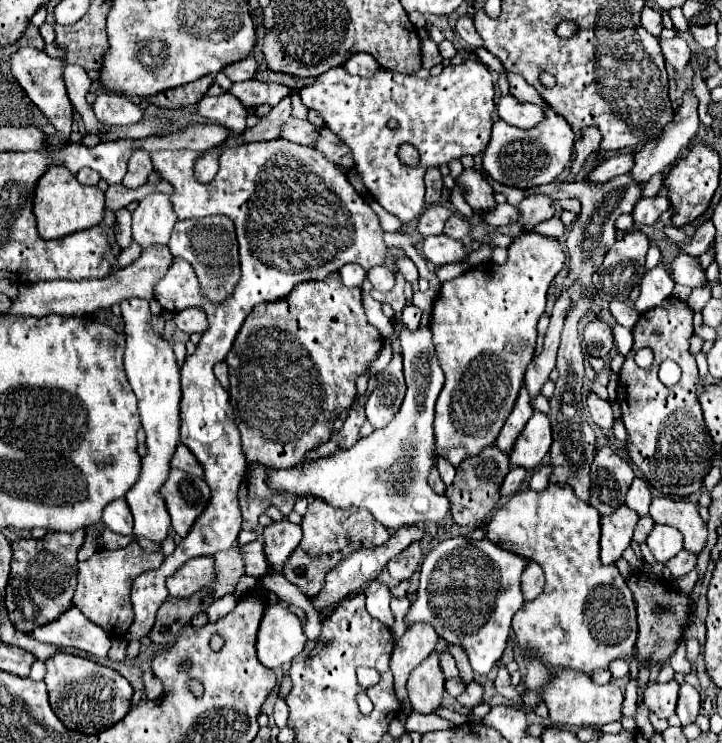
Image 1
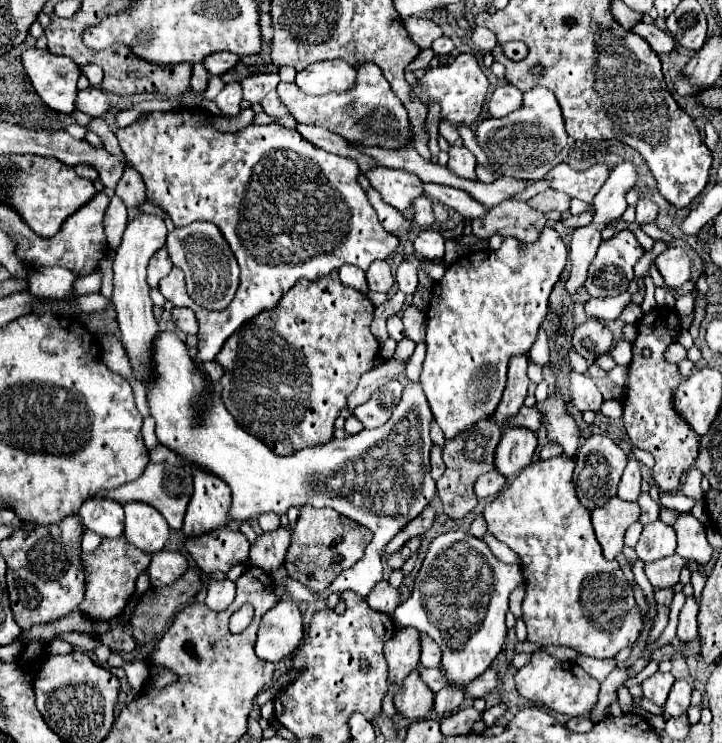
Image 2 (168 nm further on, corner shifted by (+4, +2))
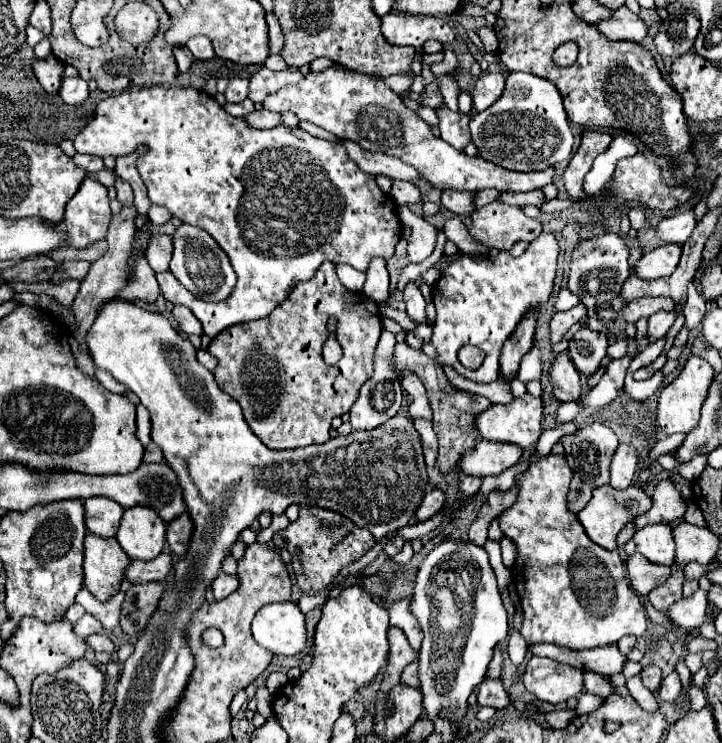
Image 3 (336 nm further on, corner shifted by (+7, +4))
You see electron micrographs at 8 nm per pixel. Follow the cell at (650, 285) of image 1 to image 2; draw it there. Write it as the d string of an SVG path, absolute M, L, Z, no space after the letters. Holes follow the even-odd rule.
M630 292L618 294L614 298L590 298L586 302L586 314L598 320L616 320L628 304L632 304Z

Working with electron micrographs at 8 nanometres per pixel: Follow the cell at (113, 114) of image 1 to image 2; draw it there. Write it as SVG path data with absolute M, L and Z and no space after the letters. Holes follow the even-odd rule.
M86 88L86 90L78 90L78 98L76 98L76 108L92 118L96 116L106 116L114 104L108 98L108 94L100 88Z

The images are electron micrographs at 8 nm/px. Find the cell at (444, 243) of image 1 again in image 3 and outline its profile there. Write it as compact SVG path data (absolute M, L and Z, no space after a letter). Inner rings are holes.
M399 206L399 218L403 224L407 224L411 228L411 236L407 238L409 240L407 260L411 264L419 264L427 256L431 256L431 252L435 248L435 240L437 240L435 226L429 224L427 220L423 220L421 216L413 214L407 206Z

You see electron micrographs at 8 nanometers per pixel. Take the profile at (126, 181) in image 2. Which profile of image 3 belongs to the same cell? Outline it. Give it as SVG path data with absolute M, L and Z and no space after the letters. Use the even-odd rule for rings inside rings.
M125 206L121 210L119 216L115 216L111 220L111 226L109 226L109 234L107 234L107 242L109 242L109 250L91 264L89 268L89 274L81 280L81 290L71 306L73 310L73 316L75 316L75 330L73 330L73 340L69 342L71 344L71 350L73 350L73 358L79 366L79 370L83 370L85 376L89 378L95 378L95 366L93 366L93 360L89 356L89 348L85 344L85 334L89 332L95 316L97 316L97 310L101 304L105 304L107 300L111 300L125 284L127 284L127 268L129 268L129 256L131 256L131 248L133 248L133 238L135 238L135 218L137 218L137 212L133 206Z

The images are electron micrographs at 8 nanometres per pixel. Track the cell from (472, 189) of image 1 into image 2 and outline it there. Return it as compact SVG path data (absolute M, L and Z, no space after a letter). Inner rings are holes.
M450 148L450 160L448 160L448 168L460 176L460 178L466 178L466 180L472 180L476 182L476 158L470 154L468 148Z

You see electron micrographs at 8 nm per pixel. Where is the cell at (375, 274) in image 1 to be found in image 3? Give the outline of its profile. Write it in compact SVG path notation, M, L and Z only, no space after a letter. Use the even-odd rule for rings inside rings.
M373 258L367 268L367 280L363 286L363 294L375 302L387 302L389 298L389 272L385 268L383 258Z

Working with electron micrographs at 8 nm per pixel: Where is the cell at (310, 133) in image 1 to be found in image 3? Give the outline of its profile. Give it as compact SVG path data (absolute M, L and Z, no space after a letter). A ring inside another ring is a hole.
M345 140L343 146L347 148L349 156L359 164L359 168L363 172L367 172L367 174L373 174L373 176L385 174L389 178L407 180L407 182L423 180L423 176L419 172L415 172L415 168L403 164L395 156L387 156L387 154L379 154L379 152L367 152L367 150L359 148L359 144L355 144L351 140Z

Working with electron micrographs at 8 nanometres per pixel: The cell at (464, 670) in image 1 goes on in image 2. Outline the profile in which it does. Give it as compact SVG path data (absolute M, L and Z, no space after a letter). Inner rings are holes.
M446 686L436 694L434 710L440 716L448 716L454 712L454 708L462 704L462 700L464 700L464 690L458 690L458 686Z

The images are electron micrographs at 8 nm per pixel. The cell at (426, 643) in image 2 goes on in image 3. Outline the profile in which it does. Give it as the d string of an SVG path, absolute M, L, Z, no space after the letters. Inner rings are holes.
M397 600L393 602L393 606L389 608L389 616L391 616L391 626L397 626L401 628L407 638L409 638L409 644L419 650L421 648L421 640L423 640L423 632L419 628L419 622L415 620L415 616L411 614L411 602L409 600Z

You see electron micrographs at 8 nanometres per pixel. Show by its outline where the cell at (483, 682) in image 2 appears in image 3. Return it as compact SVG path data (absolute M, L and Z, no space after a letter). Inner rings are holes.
M499 646L495 648L495 654L493 654L493 660L489 664L489 670L487 670L487 678L499 678L503 672L503 654L499 650Z

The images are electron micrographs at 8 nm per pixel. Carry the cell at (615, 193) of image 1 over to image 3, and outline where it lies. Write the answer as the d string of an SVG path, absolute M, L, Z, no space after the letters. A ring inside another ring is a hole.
M447 190L443 192L443 198L441 198L441 204L457 214L457 216L469 216L475 206L473 206L473 192L455 192L455 190Z

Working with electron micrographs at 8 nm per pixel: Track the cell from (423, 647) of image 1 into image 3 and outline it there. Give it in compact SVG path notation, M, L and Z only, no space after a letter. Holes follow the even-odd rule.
M391 626L387 632L389 638L389 662L381 680L381 690L389 692L393 686L399 684L401 672L407 664L411 664L413 660L417 660L417 652L411 648L411 644L407 642L407 636L403 636L401 628Z

